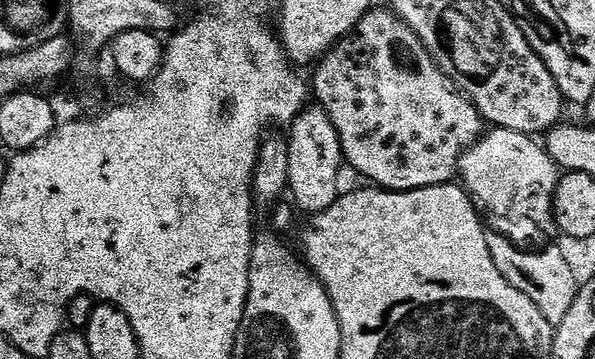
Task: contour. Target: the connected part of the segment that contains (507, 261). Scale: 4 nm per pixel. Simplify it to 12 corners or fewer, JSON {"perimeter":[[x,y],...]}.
{"perimeter":[[489,233],[494,264],[518,292],[538,304],[553,328],[566,320],[578,281],[552,246],[519,250]]}

